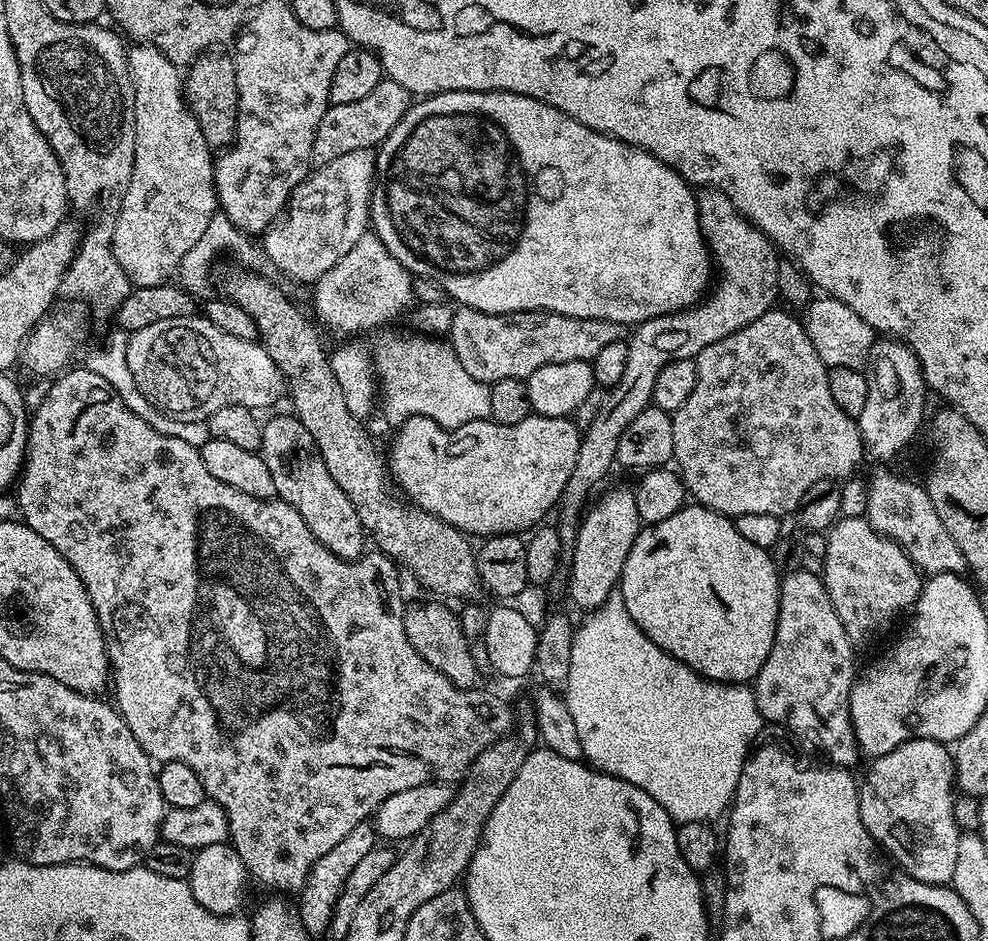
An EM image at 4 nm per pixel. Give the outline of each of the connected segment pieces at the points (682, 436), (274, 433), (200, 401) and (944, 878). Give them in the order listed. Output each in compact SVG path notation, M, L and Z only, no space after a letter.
M773 310L762 314L758 322L750 322L742 330L706 346L700 355L696 357L696 380L694 391L683 403L676 413L673 413L672 425L674 426L674 456L677 469L681 475L687 491L691 497L713 512L722 513L729 518L735 518L742 514L774 514L785 517L786 513L795 513L800 505L802 495L814 484L822 480L840 480L849 477L860 462L862 456L862 441L860 438L860 425L853 417L842 414L830 395L828 374L830 368L824 364L814 348L814 343L808 337L805 325L791 316L791 311L780 312Z
M272 416L268 421L263 421L258 455L266 462L270 478L274 478L276 496L302 514L302 522L306 522L310 534L314 534L314 538L318 538L326 550L343 560L359 560L365 555L364 523L358 518L356 507L342 486L330 478L330 470L326 470L326 462L322 462L320 452L316 449L316 440L306 430L299 416Z
M205 318L195 319L156 320L154 326L146 326L129 335L126 362L130 366L130 376L137 390L154 407L173 418L204 422L211 412L227 404L241 404L259 410L270 407L279 398L280 392L282 396L286 388L285 381L278 366L274 366L270 354L266 354L263 344L252 338L234 337L223 333Z
M907 740L890 754L875 757L868 777L859 785L860 813L872 839L908 875L927 884L947 885L951 881L962 835L954 818L954 756L944 748L938 740Z

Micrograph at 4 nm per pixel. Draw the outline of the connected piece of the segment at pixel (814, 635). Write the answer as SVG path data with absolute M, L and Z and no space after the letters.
M797 570L789 572L780 581L780 609L774 634L774 646L766 658L760 673L754 681L756 705L761 717L772 724L785 724L804 744L809 744L816 752L825 756L829 765L851 769L862 753L856 745L856 735L852 729L850 704L852 685L858 679L856 668L852 665L854 645L826 590L823 579L812 572Z

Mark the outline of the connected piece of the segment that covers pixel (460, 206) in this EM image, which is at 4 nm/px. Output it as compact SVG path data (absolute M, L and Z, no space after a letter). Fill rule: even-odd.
M438 92L435 96L417 99L406 114L402 114L402 122L390 130L379 149L370 201L370 228L382 246L413 277L432 280L449 301L457 300L457 305L490 314L557 312L574 318L598 318L635 326L650 318L693 308L704 299L714 276L714 261L696 216L693 185L646 149L596 132L546 102L513 92ZM400 136L408 136L408 141L401 146L396 161L388 160L396 152Z

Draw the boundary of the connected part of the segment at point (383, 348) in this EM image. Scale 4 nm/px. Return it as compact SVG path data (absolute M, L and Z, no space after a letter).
M410 332L408 336L396 334L386 339L377 346L376 352L374 348L374 370L380 383L382 404L384 400L384 416L393 428L409 416L428 417L449 430L489 417L489 387L463 372L447 343L434 340L437 339Z

